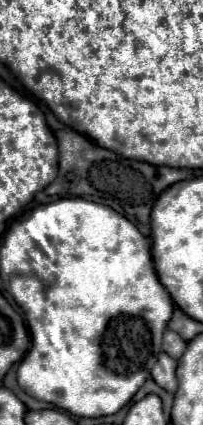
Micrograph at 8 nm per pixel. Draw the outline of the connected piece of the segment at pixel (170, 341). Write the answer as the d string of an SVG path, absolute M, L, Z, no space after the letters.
M166 330L164 332L164 346L162 346L162 350L166 354L170 354L174 360L178 360L184 354L184 350L186 350L186 342L180 338L180 334L176 334L172 330Z

